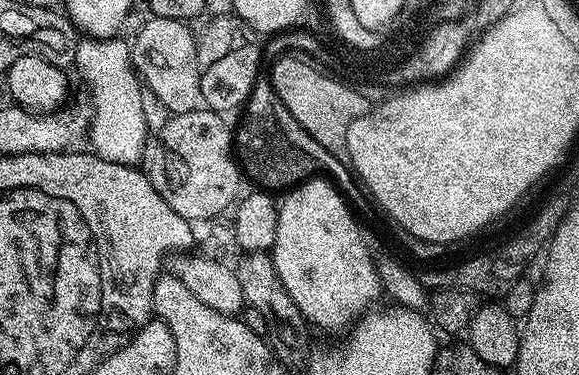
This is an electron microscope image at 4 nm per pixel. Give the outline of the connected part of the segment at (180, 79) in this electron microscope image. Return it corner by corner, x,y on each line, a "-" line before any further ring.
147,17
147,22
138,30
138,35
132,38
130,47
130,62
145,89
156,94
162,105
166,105
171,115
192,112
203,105
200,92
200,68
198,67
198,40
196,35
186,27
181,18

